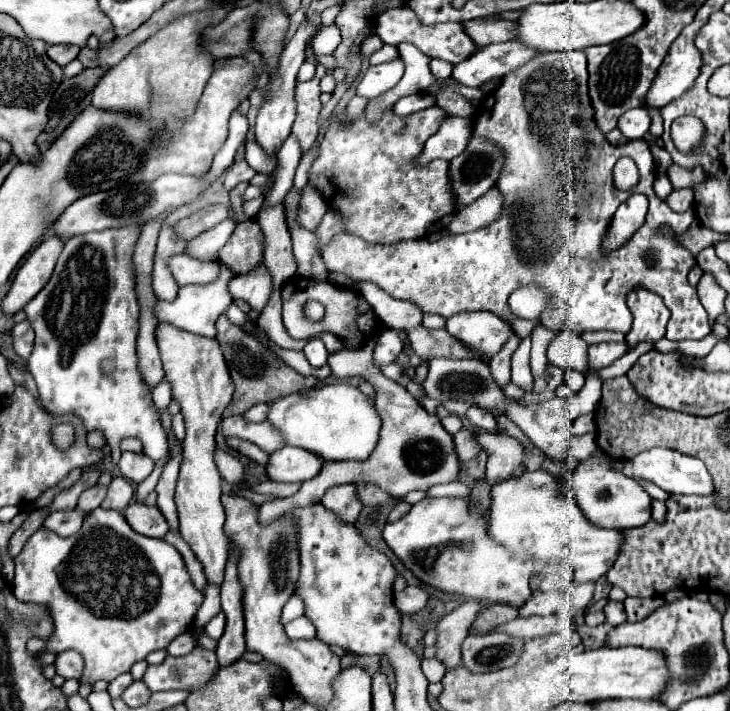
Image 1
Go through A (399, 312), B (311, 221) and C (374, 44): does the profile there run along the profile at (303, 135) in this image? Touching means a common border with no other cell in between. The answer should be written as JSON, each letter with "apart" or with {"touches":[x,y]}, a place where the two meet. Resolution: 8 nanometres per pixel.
{"A":"apart","B":"apart","C":"apart"}

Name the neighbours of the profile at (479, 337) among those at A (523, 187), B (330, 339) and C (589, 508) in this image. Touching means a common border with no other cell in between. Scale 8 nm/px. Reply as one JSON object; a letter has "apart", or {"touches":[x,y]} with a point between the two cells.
{"A":{"touches":[480,310]},"B":"apart","C":"apart"}

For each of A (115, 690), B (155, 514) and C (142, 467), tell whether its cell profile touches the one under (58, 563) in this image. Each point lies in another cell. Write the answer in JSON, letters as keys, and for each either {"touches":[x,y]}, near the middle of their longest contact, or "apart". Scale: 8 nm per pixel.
{"A":{"touches":[119,675]},"B":{"touches":[137,531]},"C":"apart"}

